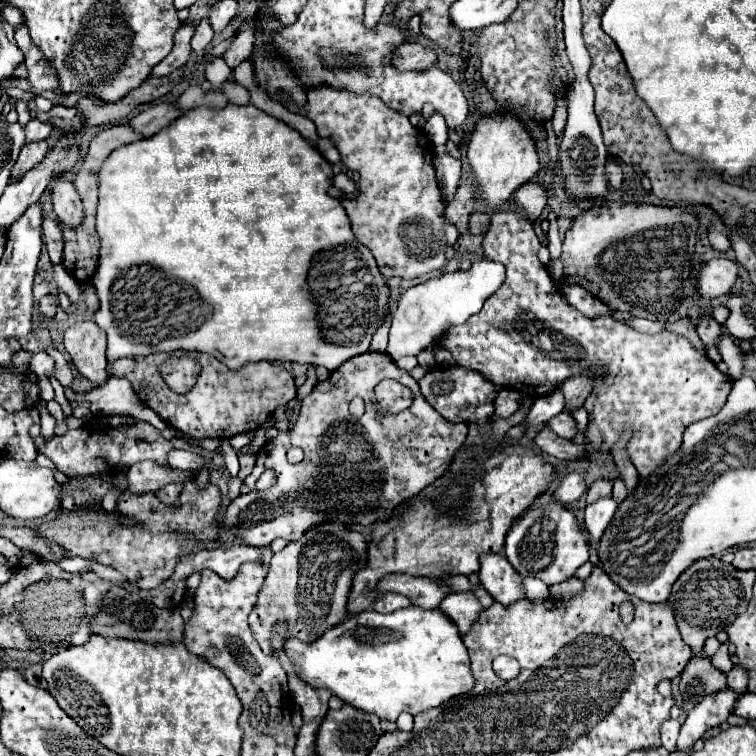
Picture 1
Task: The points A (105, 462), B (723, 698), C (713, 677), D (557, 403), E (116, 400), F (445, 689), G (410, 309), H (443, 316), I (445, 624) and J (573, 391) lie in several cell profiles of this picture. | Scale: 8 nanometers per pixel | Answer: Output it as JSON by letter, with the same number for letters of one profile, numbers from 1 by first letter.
{"A":1,"B":2,"C":3,"D":4,"E":5,"F":6,"G":7,"H":7,"I":6,"J":8}

